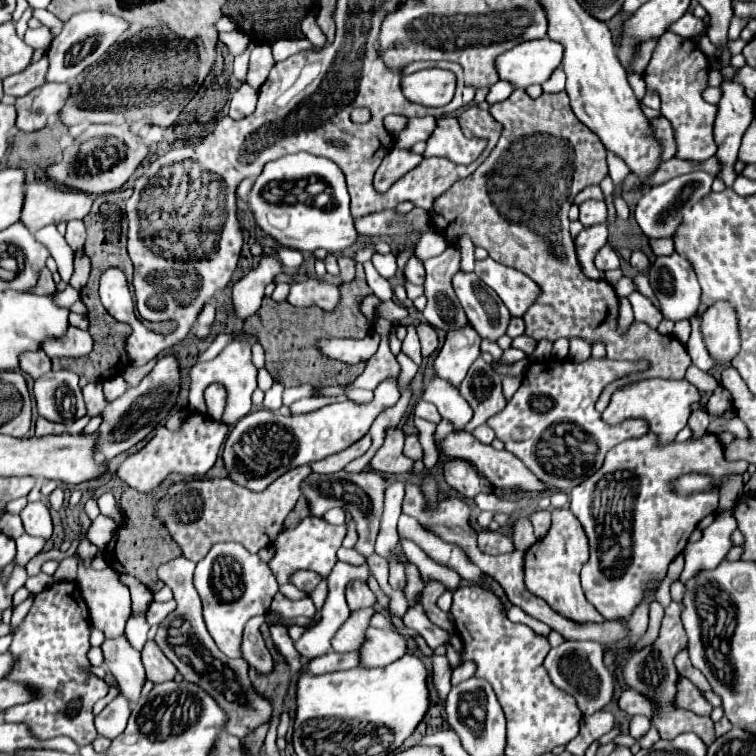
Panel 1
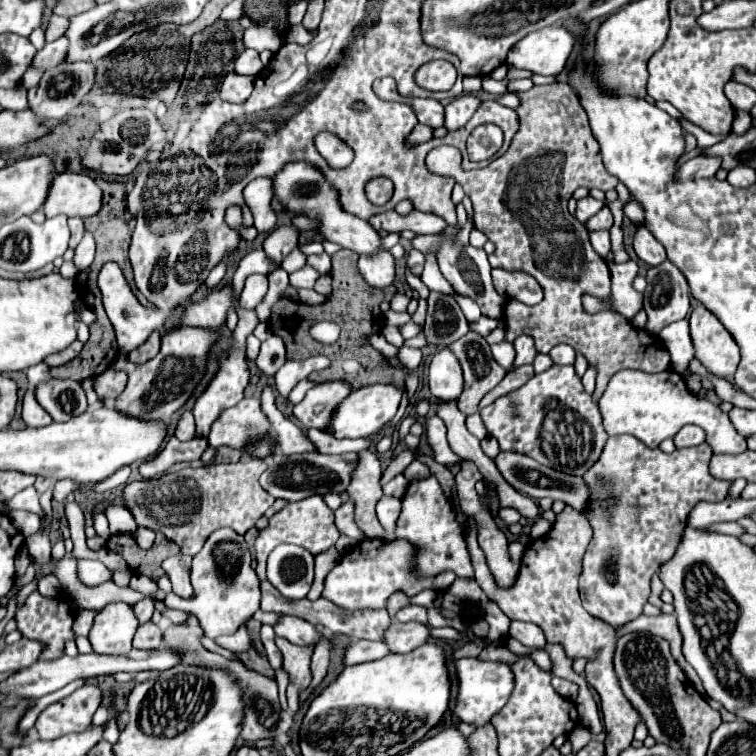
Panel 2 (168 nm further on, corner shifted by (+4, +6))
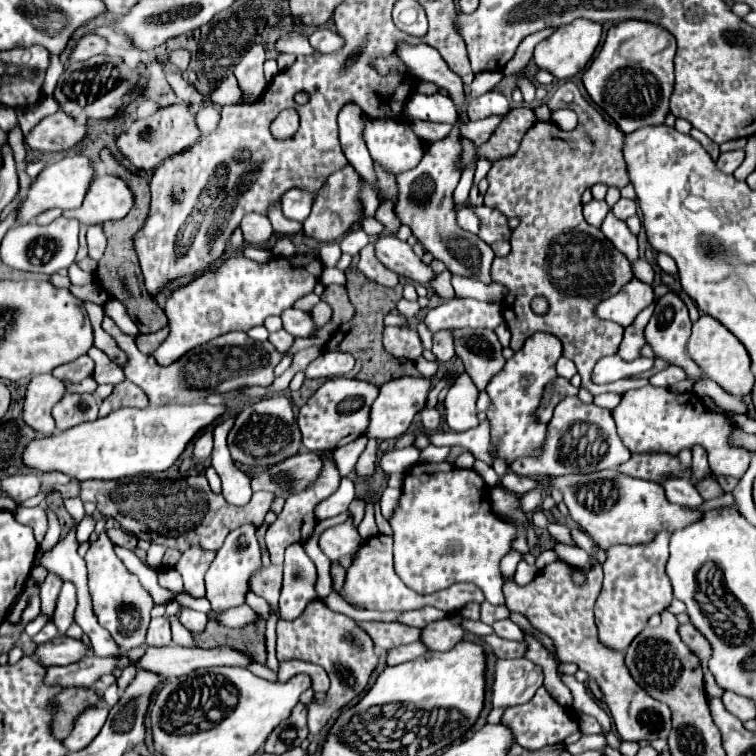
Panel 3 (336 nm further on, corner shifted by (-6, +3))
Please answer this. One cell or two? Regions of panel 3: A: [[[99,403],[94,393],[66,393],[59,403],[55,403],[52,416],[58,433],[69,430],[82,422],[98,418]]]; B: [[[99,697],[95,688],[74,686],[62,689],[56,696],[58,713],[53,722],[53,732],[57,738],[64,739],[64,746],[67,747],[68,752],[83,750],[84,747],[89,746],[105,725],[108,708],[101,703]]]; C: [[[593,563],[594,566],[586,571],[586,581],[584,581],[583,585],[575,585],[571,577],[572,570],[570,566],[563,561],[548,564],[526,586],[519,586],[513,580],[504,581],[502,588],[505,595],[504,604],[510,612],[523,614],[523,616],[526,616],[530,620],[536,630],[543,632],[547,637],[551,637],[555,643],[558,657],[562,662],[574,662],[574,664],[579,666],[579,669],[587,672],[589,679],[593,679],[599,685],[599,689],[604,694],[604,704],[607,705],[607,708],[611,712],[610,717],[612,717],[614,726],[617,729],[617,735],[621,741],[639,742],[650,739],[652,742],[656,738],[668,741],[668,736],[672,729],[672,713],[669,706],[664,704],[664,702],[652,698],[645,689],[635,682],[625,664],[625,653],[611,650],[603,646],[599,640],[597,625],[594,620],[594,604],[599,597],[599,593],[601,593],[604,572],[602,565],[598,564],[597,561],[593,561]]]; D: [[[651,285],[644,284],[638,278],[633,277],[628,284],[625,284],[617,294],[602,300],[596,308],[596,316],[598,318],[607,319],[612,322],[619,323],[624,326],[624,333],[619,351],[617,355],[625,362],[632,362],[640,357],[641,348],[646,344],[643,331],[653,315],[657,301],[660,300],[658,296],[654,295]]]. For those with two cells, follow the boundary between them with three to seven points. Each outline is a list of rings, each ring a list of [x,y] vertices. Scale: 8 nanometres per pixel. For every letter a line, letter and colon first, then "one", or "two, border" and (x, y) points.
A: one
B: two, border (101, 705), (88, 707), (75, 720), (70, 733), (64, 739)
C: one
D: two, border (654, 295), (652, 302), (629, 325), (624, 327)

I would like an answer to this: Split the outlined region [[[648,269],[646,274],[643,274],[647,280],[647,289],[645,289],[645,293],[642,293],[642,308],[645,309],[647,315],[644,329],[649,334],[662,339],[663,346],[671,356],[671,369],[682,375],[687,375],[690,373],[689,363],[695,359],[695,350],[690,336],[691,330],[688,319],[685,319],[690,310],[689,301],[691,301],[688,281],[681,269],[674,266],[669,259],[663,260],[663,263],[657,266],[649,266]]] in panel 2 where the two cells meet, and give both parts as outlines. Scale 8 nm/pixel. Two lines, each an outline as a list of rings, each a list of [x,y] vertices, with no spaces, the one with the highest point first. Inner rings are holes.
[[[669,259],[663,260],[663,263],[657,266],[649,266],[648,269],[646,274],[643,274],[647,280],[647,289],[645,289],[645,293],[642,293],[642,308],[645,309],[647,315],[647,323],[644,329],[649,334],[658,336],[663,327],[669,326],[670,323],[677,322],[688,315],[691,296],[685,274],[682,274],[681,269],[674,266]]]
[[[685,318],[670,323],[658,333],[659,339],[662,339],[663,346],[666,347],[671,356],[671,369],[682,375],[690,373],[689,363],[695,359],[695,350],[690,334],[689,322]]]

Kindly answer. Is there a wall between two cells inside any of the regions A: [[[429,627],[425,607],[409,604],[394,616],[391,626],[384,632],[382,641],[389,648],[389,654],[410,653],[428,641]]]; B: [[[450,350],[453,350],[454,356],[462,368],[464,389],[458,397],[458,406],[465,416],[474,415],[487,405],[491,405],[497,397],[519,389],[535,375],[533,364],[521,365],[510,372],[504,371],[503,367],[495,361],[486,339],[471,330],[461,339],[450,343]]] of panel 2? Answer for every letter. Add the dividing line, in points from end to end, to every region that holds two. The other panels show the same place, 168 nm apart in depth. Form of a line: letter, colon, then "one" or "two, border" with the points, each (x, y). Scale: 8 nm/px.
A: two, border (393, 621), (414, 620), (427, 624)
B: two, border (506, 372), (501, 380), (476, 405), (479, 410)

